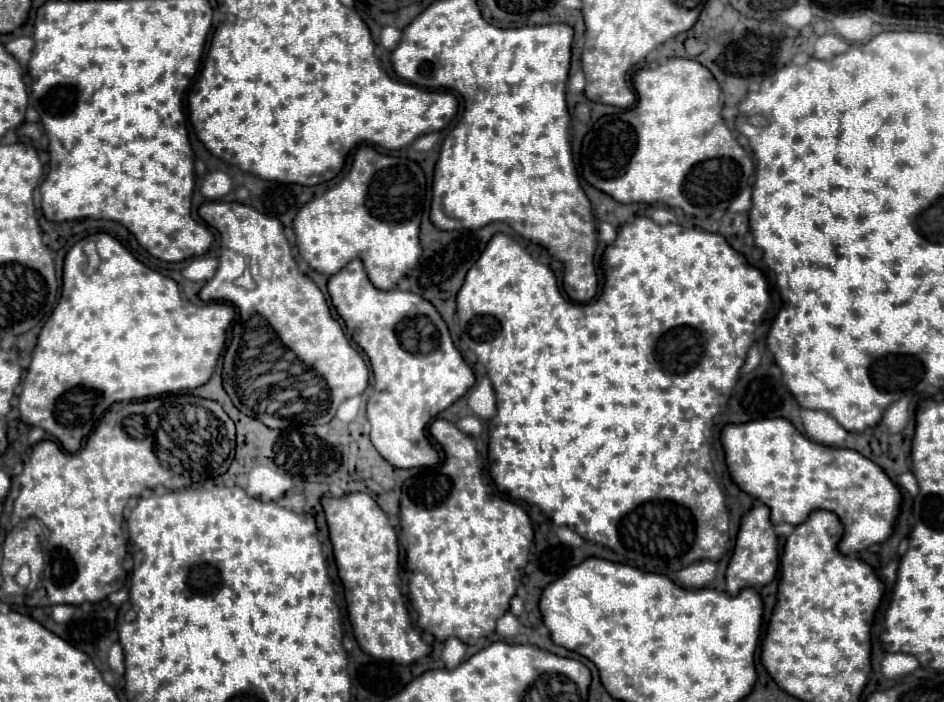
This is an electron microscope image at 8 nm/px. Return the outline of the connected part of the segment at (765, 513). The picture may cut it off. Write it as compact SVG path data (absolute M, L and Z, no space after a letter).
M755 506L749 512L743 514L733 556L729 560L727 572L725 572L725 592L737 594L741 588L749 586L765 586L775 578L779 566L779 554L777 554L777 536L773 532L773 524L769 520L769 508L767 506Z

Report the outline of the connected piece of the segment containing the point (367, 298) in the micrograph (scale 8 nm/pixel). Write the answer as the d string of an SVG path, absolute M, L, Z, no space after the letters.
M359 258L351 260L345 268L333 274L327 282L327 290L331 294L331 302L337 314L343 318L351 338L357 346L367 354L373 368L373 394L367 402L367 418L371 424L371 442L377 452L395 468L421 468L435 466L439 462L439 454L431 448L427 440L427 426L439 416L445 408L449 408L455 400L459 400L475 382L471 368L465 364L463 356L453 346L449 330L439 316L439 312L427 300L413 292L401 290L377 290L369 282L363 264Z

